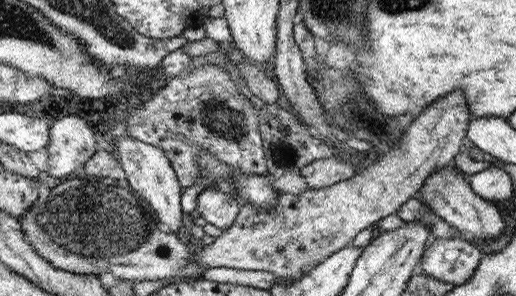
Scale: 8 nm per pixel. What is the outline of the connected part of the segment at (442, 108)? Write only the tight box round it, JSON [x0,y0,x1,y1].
[192,91,473,277]

